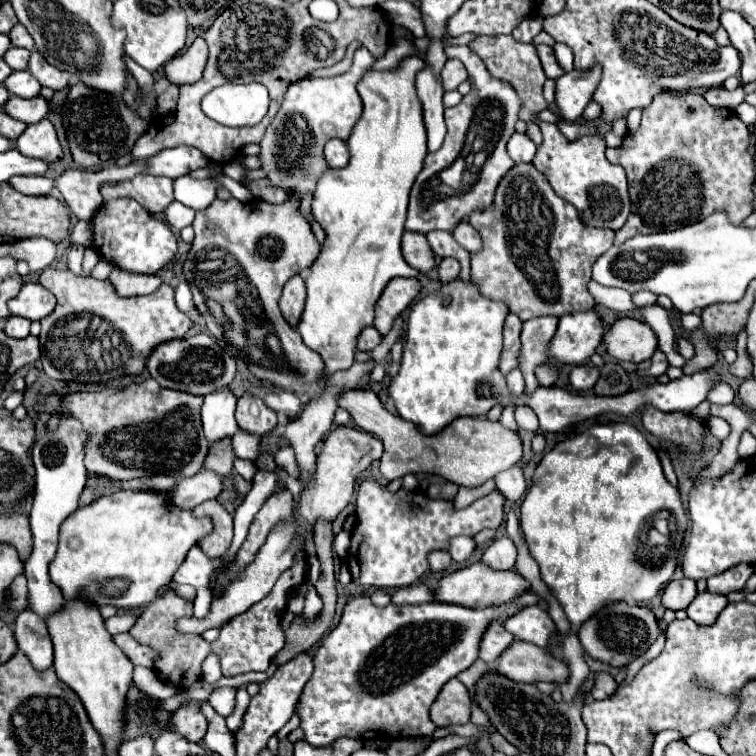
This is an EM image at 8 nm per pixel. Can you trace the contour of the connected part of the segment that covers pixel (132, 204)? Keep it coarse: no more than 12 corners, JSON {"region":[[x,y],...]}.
{"region":[[134,199],[104,201],[92,247],[124,271],[156,275],[178,253],[166,221]]}

